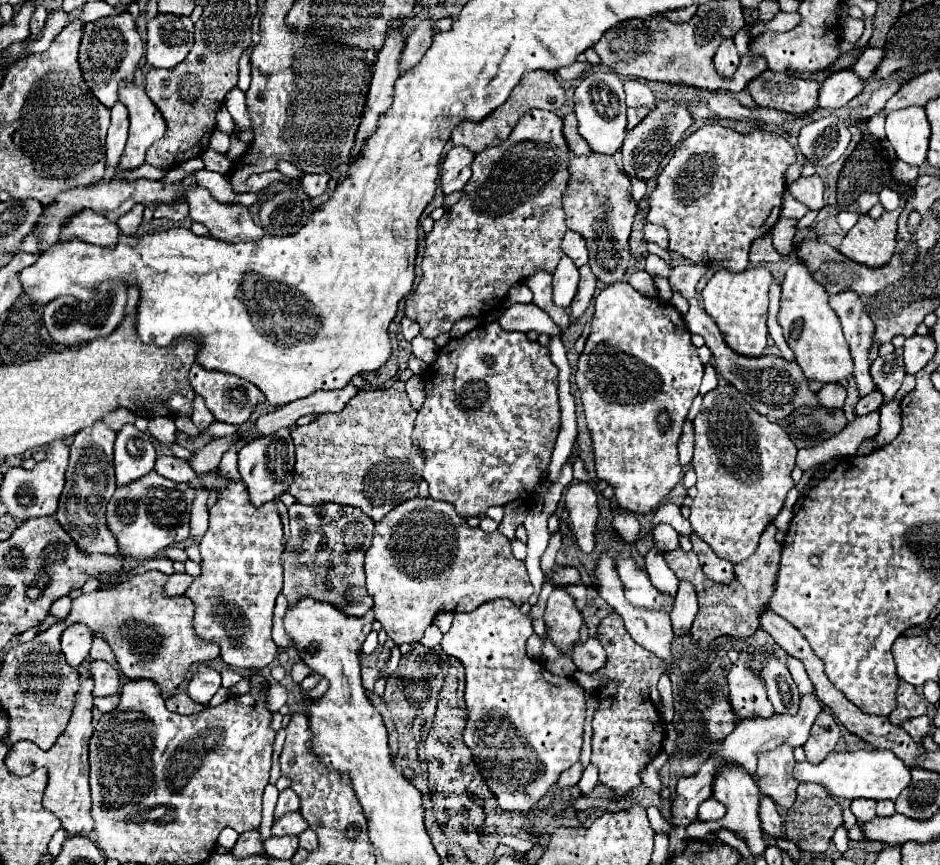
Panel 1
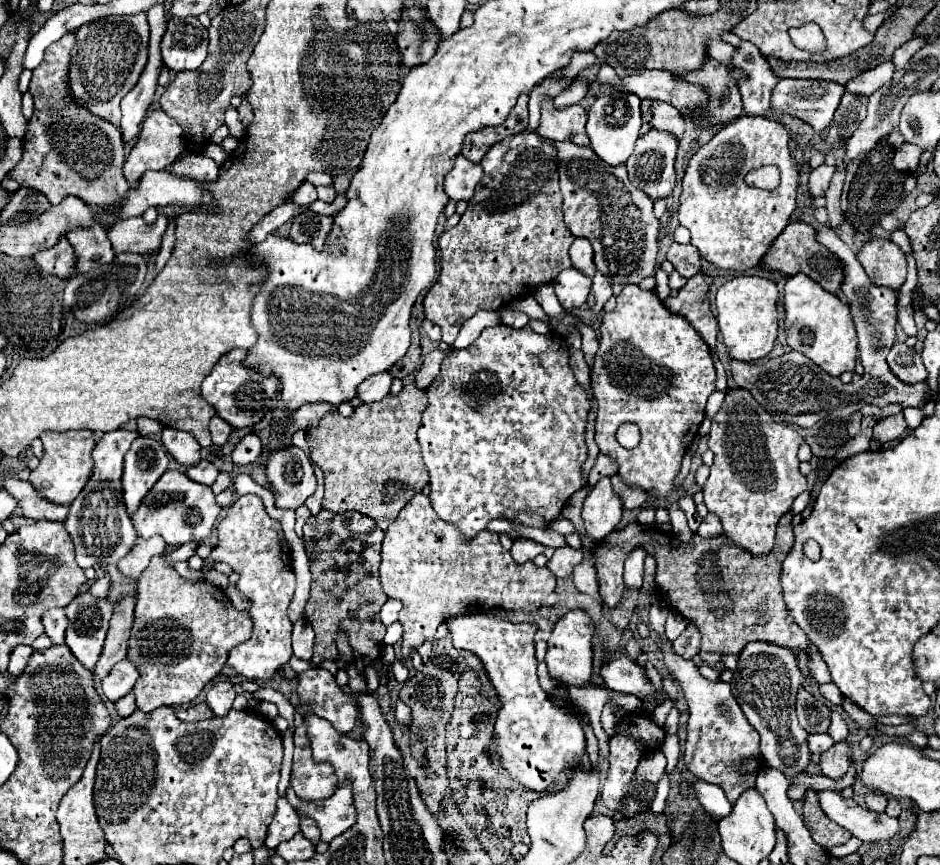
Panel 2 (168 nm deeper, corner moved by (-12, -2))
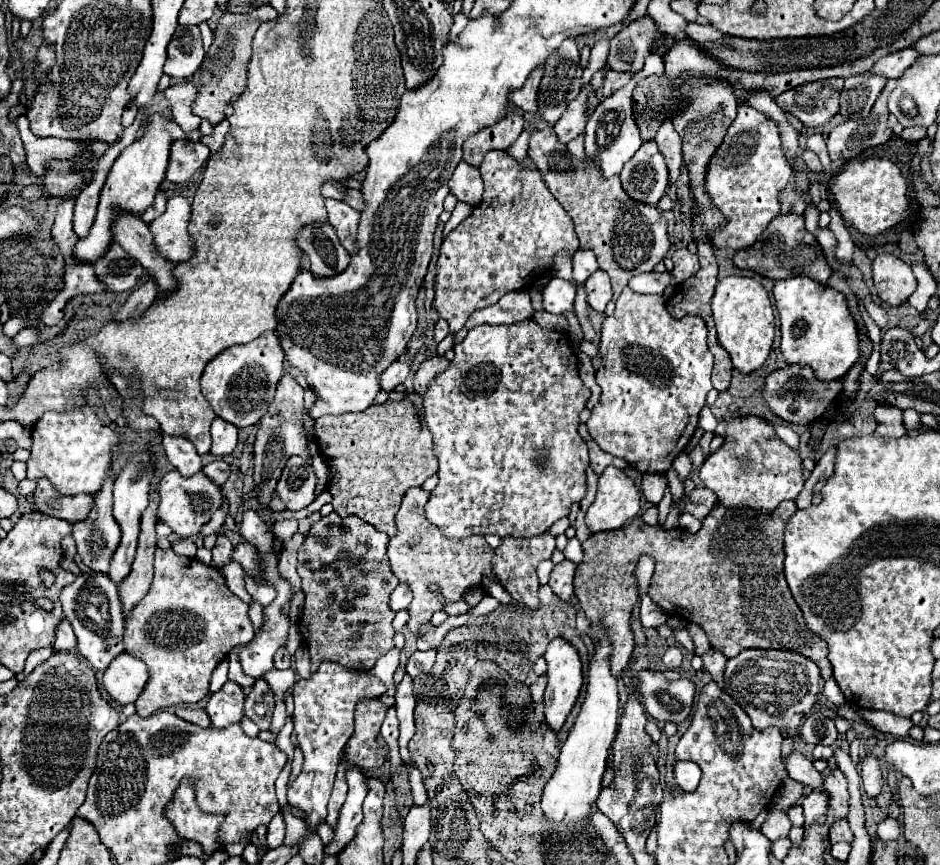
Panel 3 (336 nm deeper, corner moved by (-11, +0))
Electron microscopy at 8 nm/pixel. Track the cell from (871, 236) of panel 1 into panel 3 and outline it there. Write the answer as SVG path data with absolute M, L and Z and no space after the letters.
M882 253L874 259L872 269L876 293L890 307L900 307L916 291L916 277L902 259Z

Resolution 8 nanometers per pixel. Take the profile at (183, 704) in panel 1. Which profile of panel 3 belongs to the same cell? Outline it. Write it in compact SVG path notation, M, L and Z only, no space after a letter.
M176 707L174 711L180 719L188 721L188 723L194 723L194 725L200 725L200 727L210 727L210 717L204 709L192 709L192 707Z

